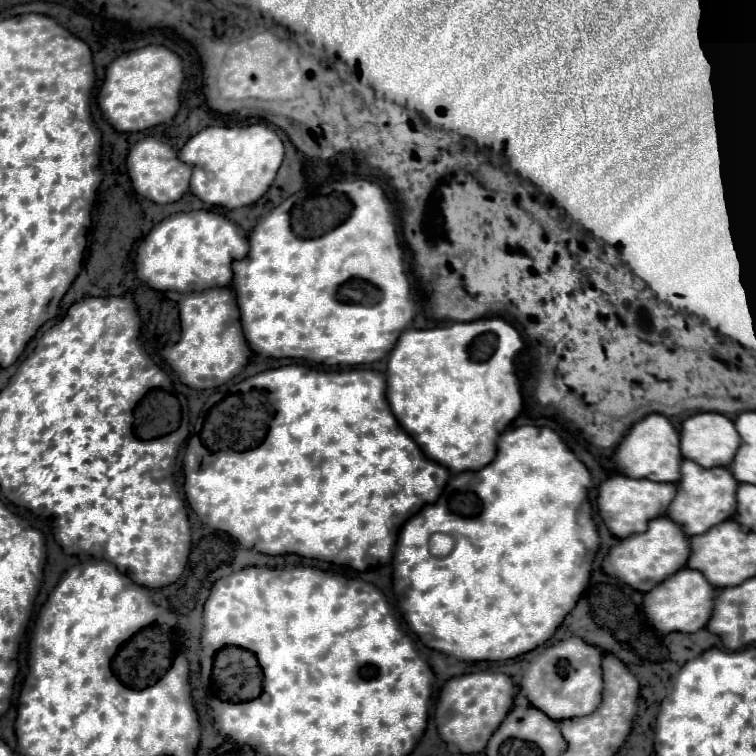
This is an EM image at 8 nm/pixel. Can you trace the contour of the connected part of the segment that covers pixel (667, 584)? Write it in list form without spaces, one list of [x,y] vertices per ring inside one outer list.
[[[682,567],[678,573],[674,573],[664,583],[656,585],[652,591],[646,593],[644,613],[660,633],[670,633],[670,631],[694,633],[706,627],[708,619],[712,617],[714,597],[716,597],[716,589],[708,583],[704,573],[690,567]]]

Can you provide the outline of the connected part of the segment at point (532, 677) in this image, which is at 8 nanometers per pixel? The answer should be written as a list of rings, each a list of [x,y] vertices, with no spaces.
[[[580,637],[564,639],[544,649],[528,665],[526,673],[520,677],[520,689],[526,693],[528,701],[534,707],[538,707],[556,721],[594,713],[600,705],[600,693],[604,687],[602,669],[600,669],[602,655],[604,651],[600,647],[580,641]]]

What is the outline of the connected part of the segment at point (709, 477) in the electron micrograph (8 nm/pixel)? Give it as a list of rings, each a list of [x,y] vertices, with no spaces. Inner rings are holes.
[[[682,461],[682,479],[678,481],[678,493],[674,501],[670,503],[668,517],[682,525],[688,537],[702,535],[710,527],[732,519],[736,513],[736,489],[738,481],[726,467],[712,467],[704,469],[702,465],[696,465],[696,461]]]

